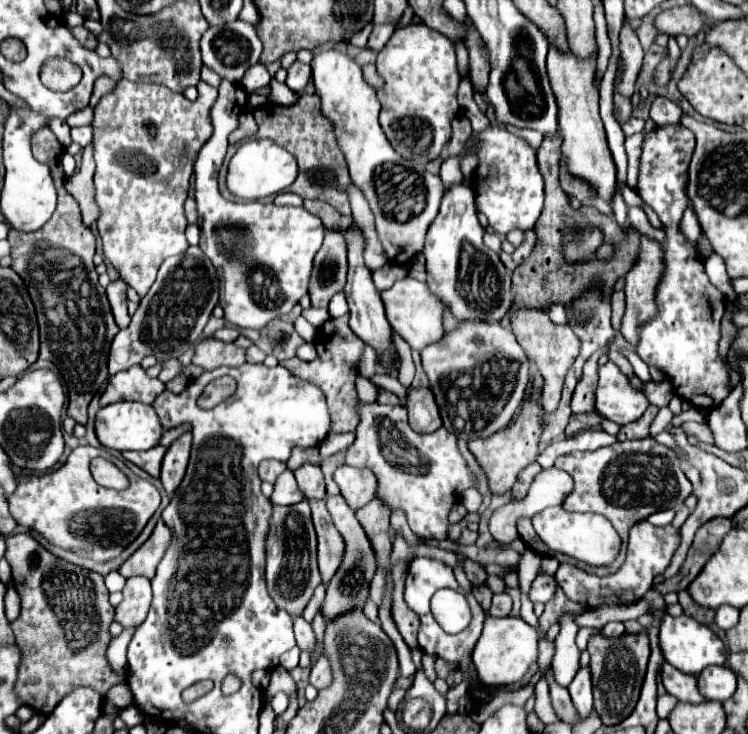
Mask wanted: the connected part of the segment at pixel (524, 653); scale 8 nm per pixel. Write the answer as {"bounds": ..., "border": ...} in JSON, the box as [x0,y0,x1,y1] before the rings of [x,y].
{"bounds":[472,616,538,686],"border":[[[486,616],[482,636],[478,638],[472,652],[478,678],[486,686],[510,684],[520,680],[536,656],[538,656],[538,630],[526,624],[522,618],[510,618],[510,616],[508,618]]]}

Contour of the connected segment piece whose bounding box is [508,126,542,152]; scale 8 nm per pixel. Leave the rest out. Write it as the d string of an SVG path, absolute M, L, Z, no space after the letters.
M508 126L508 132L524 138L534 152L536 152L536 150L540 148L540 144L542 144L542 134L536 132L536 130L518 130L518 128L514 128L514 126Z

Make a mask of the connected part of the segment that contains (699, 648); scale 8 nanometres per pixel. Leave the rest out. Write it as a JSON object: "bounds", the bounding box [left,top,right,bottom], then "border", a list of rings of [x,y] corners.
{"bounds":[658,614,726,674],"border":[[[666,614],[660,622],[660,634],[658,634],[658,644],[662,650],[662,656],[668,664],[676,666],[678,670],[686,674],[700,674],[702,668],[712,666],[712,664],[724,664],[726,662],[726,648],[724,642],[704,624],[696,622],[694,618],[682,614],[680,618]]]}

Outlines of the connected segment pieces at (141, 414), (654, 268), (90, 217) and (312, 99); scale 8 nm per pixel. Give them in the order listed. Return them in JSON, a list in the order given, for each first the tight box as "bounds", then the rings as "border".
[{"bounds":[96,402,162,450],"border":[[[118,402],[98,410],[96,414],[96,438],[104,448],[112,450],[150,450],[162,436],[160,420],[152,406],[142,402]]]},{"bounds":[620,236,664,346],"border":[[[642,236],[642,246],[640,246],[640,256],[634,264],[634,268],[626,274],[626,312],[620,324],[620,332],[622,336],[636,346],[636,338],[640,338],[640,322],[648,322],[648,318],[652,318],[652,314],[656,314],[656,282],[660,280],[660,270],[664,270],[664,256],[662,256],[662,248],[658,242],[648,240]]]},{"bounds":[66,144,98,226],"border":[[[88,144],[84,148],[84,154],[82,154],[80,170],[66,180],[66,190],[78,202],[80,212],[82,212],[82,222],[86,226],[90,226],[98,220],[98,206],[96,206],[96,200],[94,200],[94,182],[92,182],[92,176],[94,176],[94,158],[92,158],[92,154],[94,154],[92,144]]]},{"bounds":[254,94,350,216],"border":[[[302,94],[294,106],[278,106],[274,102],[268,102],[262,108],[254,110],[254,118],[258,122],[258,136],[270,138],[288,150],[298,162],[296,182],[288,190],[302,198],[328,202],[340,214],[350,216],[350,202],[346,194],[346,188],[350,184],[348,166],[342,150],[338,148],[332,124],[320,114],[320,98],[316,94]]]}]

